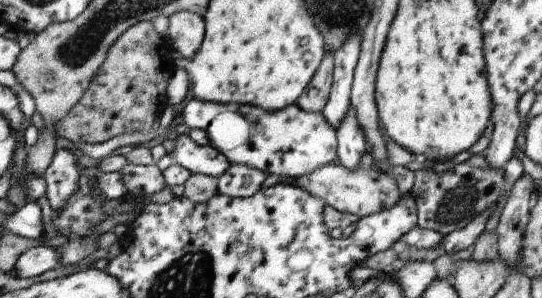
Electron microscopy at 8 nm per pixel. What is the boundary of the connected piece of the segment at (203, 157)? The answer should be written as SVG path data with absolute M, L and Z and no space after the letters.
M182 129L181 135L174 140L175 147L168 155L179 166L184 166L192 175L204 174L220 177L231 166L231 163L215 147L197 144L188 134L187 129Z

